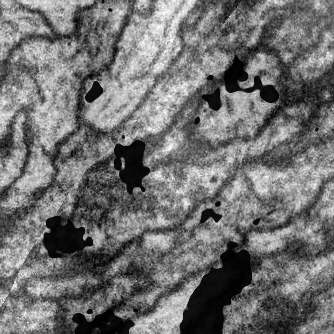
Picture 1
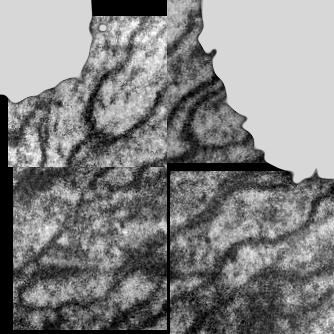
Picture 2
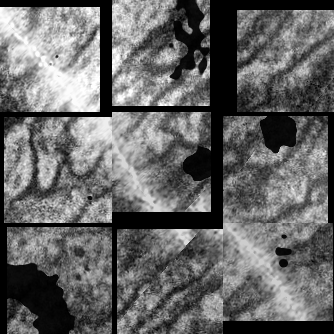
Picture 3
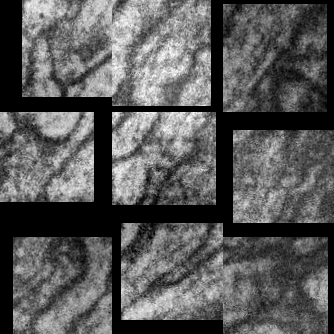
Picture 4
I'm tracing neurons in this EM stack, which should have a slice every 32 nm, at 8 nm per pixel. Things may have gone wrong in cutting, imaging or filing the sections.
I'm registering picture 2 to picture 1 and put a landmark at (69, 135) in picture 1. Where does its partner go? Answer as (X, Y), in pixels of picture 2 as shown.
(86, 138)

